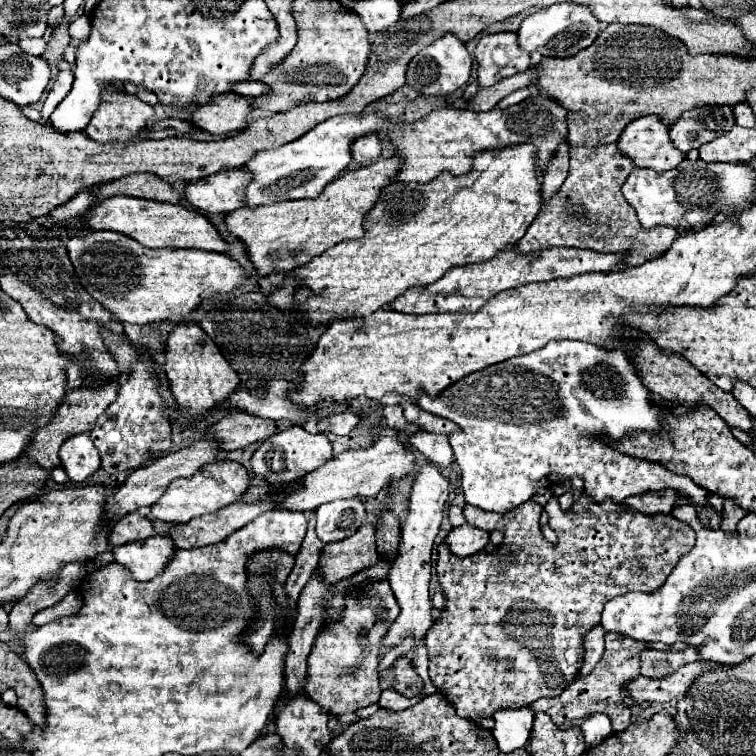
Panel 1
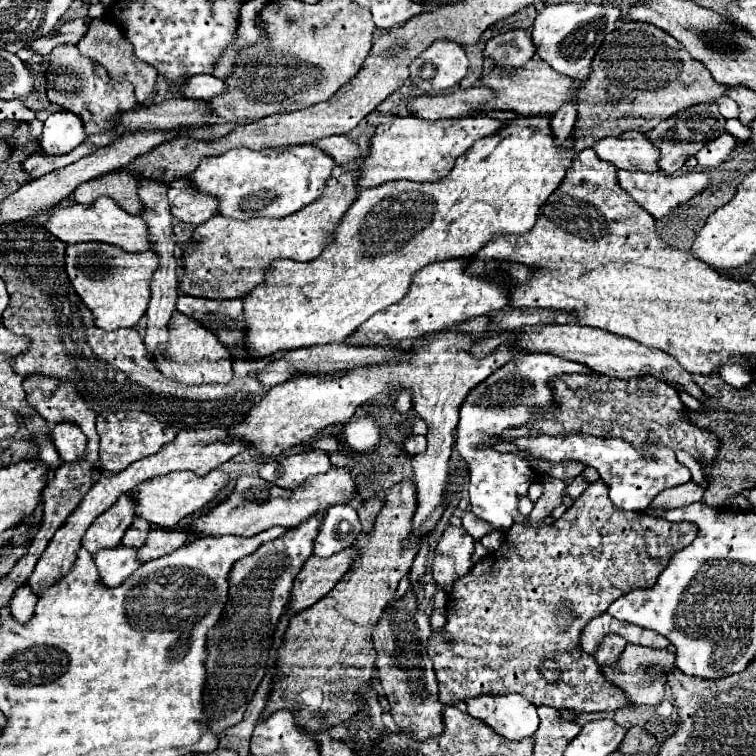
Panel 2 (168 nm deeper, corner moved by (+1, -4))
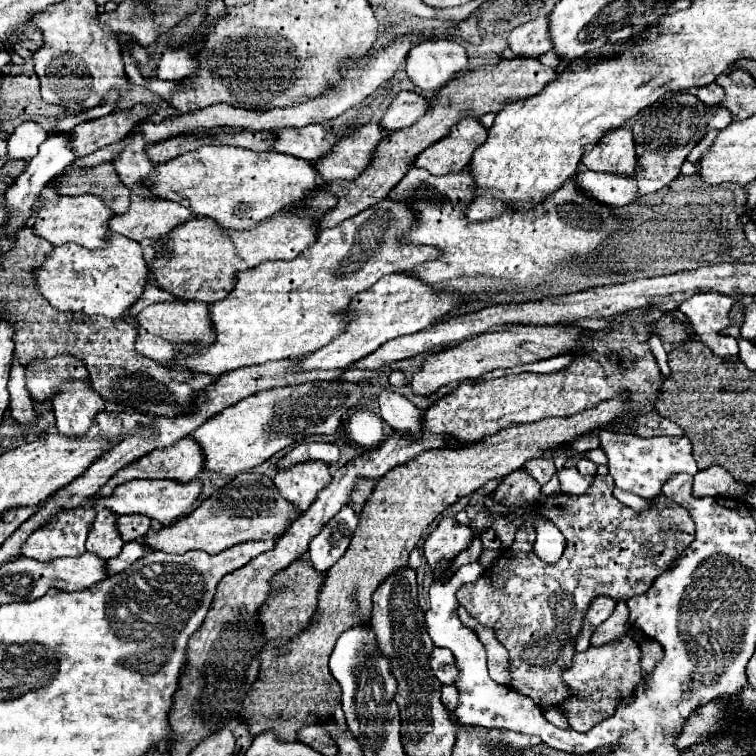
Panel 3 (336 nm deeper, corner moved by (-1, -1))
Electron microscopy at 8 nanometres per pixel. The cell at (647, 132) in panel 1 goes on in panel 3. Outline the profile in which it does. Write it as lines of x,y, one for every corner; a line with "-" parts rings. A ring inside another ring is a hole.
618,128
602,136
600,142
582,156
582,164
596,172
634,174
638,170
638,156
634,154
634,138
630,128

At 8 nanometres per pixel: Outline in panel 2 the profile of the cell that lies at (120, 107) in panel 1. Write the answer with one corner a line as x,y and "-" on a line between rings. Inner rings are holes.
68,43
54,47
50,53
50,61
46,69
46,95
50,103
76,113
82,119
84,131
88,135
104,133
112,129
114,125
110,123
110,117
134,109
138,105
134,97
134,89
128,81
112,79
100,63
84,57
76,45
68,45

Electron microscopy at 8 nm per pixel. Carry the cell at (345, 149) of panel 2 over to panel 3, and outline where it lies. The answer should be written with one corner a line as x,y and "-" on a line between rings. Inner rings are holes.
310,124
304,128
280,128
276,130
276,152
292,154
304,160
320,160
334,148
328,142
328,132
322,124

